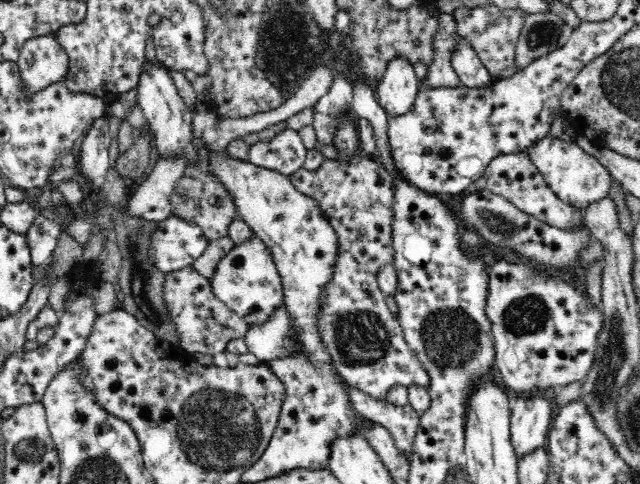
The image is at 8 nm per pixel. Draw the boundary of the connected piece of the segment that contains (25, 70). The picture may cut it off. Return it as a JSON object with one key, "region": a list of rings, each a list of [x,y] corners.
{"region":[[[52,33],[24,43],[17,62],[26,86],[31,91],[40,91],[50,83],[63,81],[69,57],[56,33]]]}

